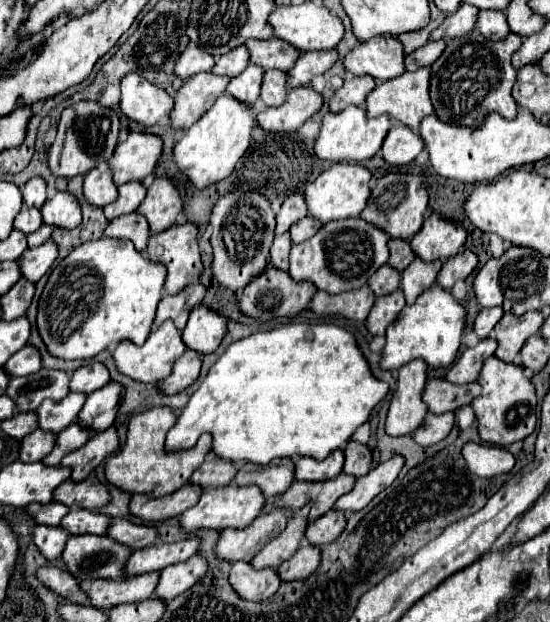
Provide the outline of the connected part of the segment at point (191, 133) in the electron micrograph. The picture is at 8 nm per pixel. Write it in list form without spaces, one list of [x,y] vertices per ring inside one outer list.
[[[229,95],[217,97],[213,107],[197,123],[193,123],[183,133],[183,137],[175,143],[173,161],[179,169],[179,173],[185,175],[185,179],[197,189],[209,187],[209,185],[225,179],[227,175],[233,173],[237,161],[249,149],[253,125],[255,125],[255,119],[251,115],[251,107],[241,105],[237,99],[233,99]]]

